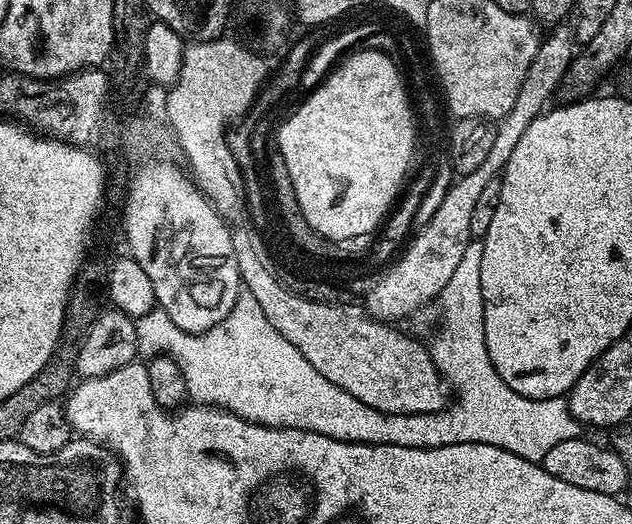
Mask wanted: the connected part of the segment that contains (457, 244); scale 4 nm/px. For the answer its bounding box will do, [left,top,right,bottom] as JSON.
[366,23,578,323]

